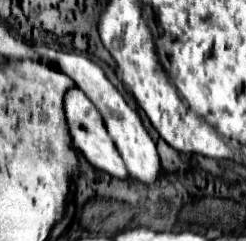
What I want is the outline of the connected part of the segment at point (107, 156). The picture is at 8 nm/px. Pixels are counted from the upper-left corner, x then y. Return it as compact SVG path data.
M70 87L64 93L64 113L66 113L66 123L68 123L68 131L70 131L70 139L74 143L74 147L78 151L82 151L82 155L88 159L90 165L94 165L96 169L110 173L112 177L118 179L128 179L128 171L124 171L124 163L110 139L110 135L106 133L106 127L100 119L100 113L96 111L94 103L78 89L78 87Z

